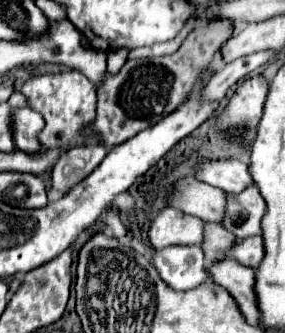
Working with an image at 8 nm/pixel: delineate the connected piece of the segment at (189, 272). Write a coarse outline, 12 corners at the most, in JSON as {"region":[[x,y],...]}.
{"region":[[165,247],[153,263],[169,287],[187,291],[211,275],[203,249]]}

